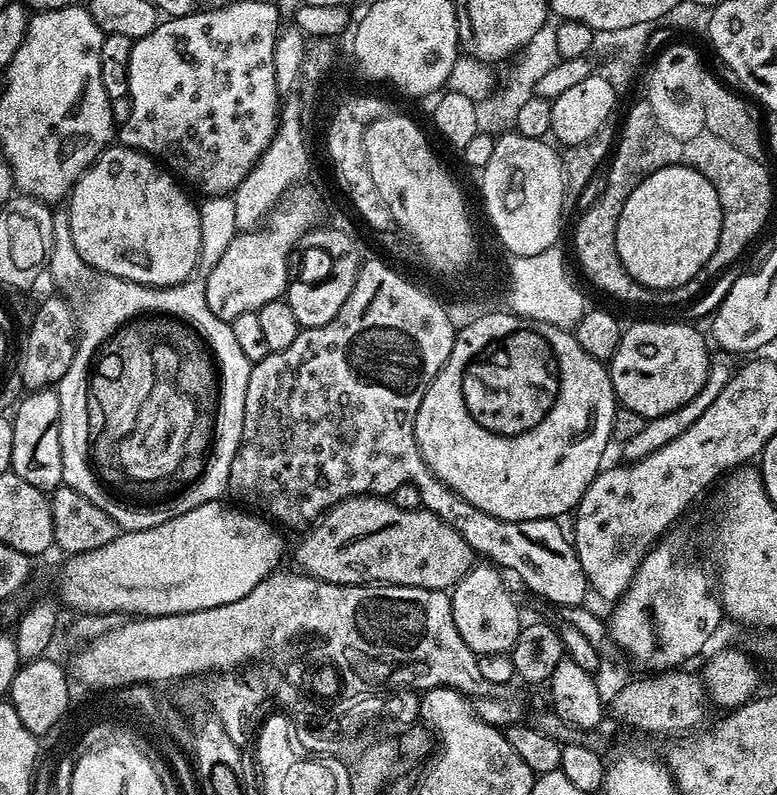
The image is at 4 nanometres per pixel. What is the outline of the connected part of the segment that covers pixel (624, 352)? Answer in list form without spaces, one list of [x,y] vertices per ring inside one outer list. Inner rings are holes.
[[[640,320],[623,329],[618,350],[612,355],[610,371],[617,401],[634,410],[647,421],[670,414],[698,390],[708,377],[710,355],[709,341],[696,328],[688,324],[671,324],[668,320]]]

